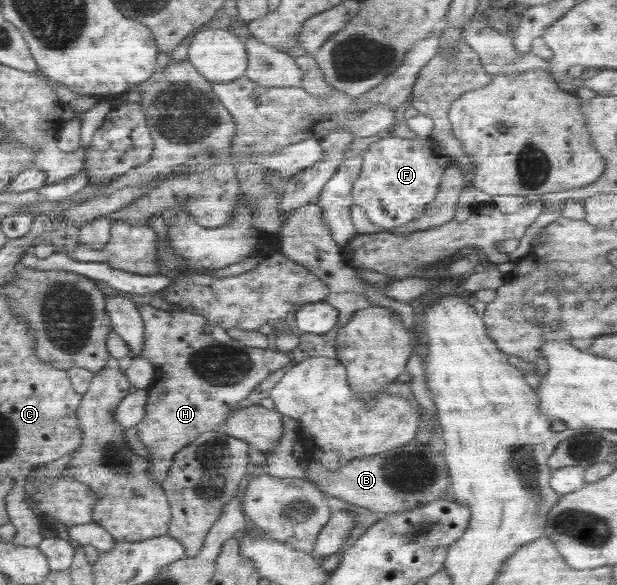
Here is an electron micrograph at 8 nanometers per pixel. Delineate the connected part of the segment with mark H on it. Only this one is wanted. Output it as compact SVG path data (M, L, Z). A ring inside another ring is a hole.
M150 305L138 306L144 323L143 348L139 357L145 358L155 368L145 414L135 426L139 440L145 444L150 455L145 458L152 464L150 475L160 485L168 475L175 453L194 442L201 434L221 429L228 414L237 409L238 402L247 398L251 391L265 380L265 377L289 365L287 353L272 349L250 347L231 338L226 330L211 326L199 314L181 310L163 311Z

